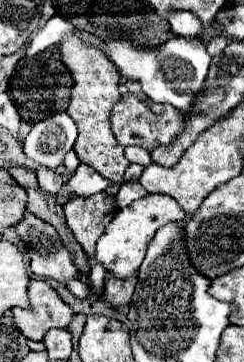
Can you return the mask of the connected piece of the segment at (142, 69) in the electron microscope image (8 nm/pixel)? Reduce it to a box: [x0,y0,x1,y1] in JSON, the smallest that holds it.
[26,17,210,113]

